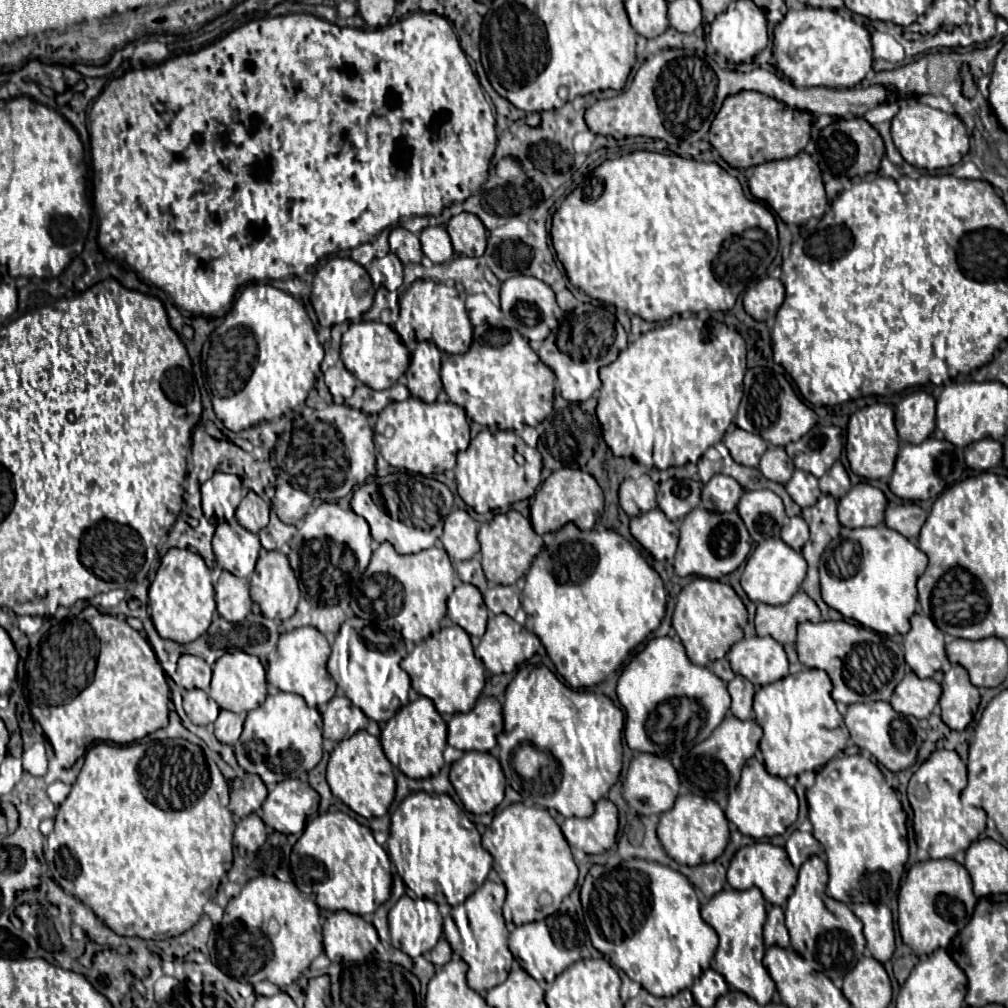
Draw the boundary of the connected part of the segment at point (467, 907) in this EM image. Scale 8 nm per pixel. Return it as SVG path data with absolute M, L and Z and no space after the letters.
M486 880L482 888L478 888L466 902L453 907L451 916L455 921L462 942L468 946L468 950L478 950L478 962L474 964L474 970L468 968L467 984L476 992L486 992L498 984L502 984L510 972L510 966L514 957L508 950L508 932L502 918L502 904L504 904L506 888L504 884L496 884Z

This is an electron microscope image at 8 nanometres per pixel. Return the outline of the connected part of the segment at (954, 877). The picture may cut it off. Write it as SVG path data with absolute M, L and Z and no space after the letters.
M950 858L916 862L908 870L898 894L898 926L902 940L918 958L928 956L950 944L950 940L968 924L974 908L976 896L964 866Z

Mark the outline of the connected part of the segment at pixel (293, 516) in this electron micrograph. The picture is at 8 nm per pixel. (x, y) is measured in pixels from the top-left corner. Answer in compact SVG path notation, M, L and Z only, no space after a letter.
M290 484L280 486L272 498L272 508L284 524L298 524L308 514L310 506L312 498L302 490L294 490Z

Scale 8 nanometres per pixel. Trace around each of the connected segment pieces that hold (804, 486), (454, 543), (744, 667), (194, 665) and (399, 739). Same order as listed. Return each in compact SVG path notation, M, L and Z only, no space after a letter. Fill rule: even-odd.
M796 470L790 478L790 482L786 484L786 492L790 494L790 498L800 504L800 506L812 506L818 496L822 494L818 488L818 480L802 470Z
M452 510L450 516L444 519L442 546L448 552L450 560L470 560L480 552L478 544L478 528L480 522L476 522L466 510Z
M744 628L744 637L728 652L728 662L734 674L744 676L754 686L772 684L788 676L788 658L774 638L760 638L754 630Z
M184 654L180 656L178 660L178 674L175 672L171 677L172 680L182 688L182 697L184 692L188 692L187 689L180 686L180 678L182 678L182 684L186 688L200 688L204 692L210 690L210 676L212 676L212 668L198 656L190 656L190 654ZM180 674L180 677L178 676Z
M420 696L418 700L402 706L396 712L396 716L386 722L380 734L380 742L390 764L398 768L402 774L406 774L412 780L432 778L444 766L442 752L446 748L446 722L436 712L434 704Z

